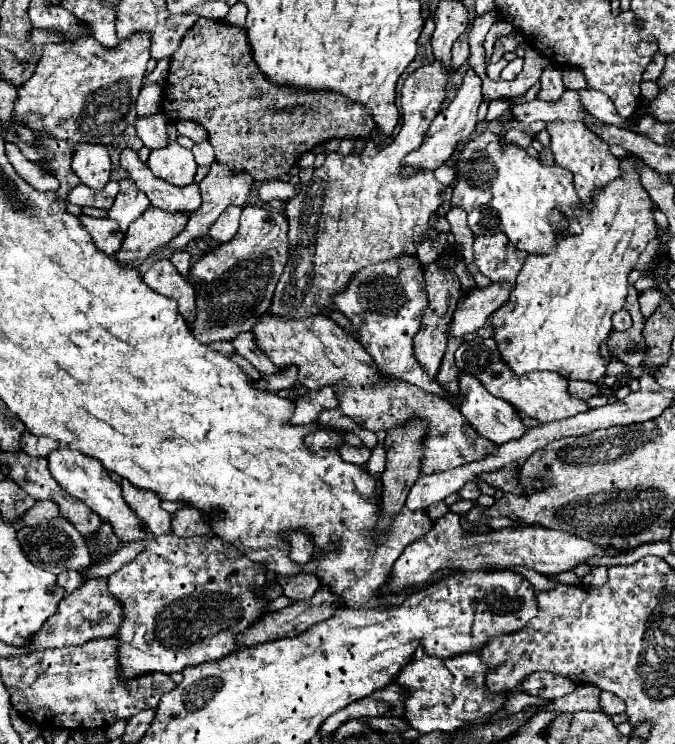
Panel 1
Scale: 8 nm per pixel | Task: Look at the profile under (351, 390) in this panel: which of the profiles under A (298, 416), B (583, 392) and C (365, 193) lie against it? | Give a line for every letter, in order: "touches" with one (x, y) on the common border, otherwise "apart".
A: touches (333, 389)
B: apart
C: touches (294, 318)

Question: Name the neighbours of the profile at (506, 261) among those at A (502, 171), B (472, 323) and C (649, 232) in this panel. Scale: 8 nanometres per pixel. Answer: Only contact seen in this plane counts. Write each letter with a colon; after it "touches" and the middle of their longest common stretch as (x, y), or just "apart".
A: touches (506, 238)
B: touches (503, 283)
C: touches (521, 268)

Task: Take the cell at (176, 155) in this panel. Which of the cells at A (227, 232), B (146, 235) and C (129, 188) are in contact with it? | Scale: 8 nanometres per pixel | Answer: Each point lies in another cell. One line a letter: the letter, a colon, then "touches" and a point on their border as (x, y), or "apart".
A: apart
B: apart
C: apart

